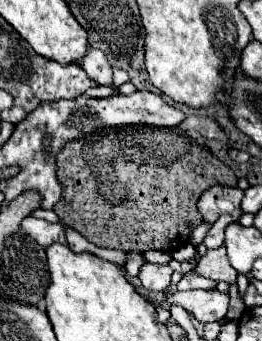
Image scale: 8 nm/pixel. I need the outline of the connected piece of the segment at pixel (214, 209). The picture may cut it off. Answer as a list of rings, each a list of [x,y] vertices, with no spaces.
[[[211,186],[201,194],[197,208],[203,220],[209,224],[213,224],[221,214],[231,214],[235,220],[239,220],[241,218],[241,198],[243,198],[243,190],[239,188]]]

